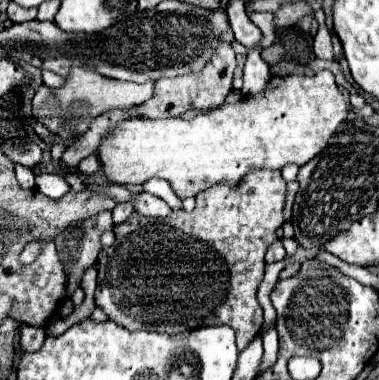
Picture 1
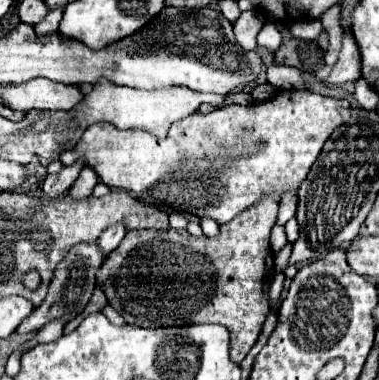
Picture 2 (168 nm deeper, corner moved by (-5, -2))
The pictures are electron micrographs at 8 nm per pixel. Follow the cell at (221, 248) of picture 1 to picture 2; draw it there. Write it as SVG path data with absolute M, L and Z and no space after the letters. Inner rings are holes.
M265 195L261 197L255 205L247 207L243 213L239 213L237 217L233 217L229 223L223 223L219 225L219 235L215 237L195 237L191 233L187 233L185 229L167 229L167 231L159 231L159 229L131 229L127 231L127 235L123 237L121 245L111 251L107 255L107 259L103 261L99 273L97 273L97 285L103 289L109 305L131 325L137 325L137 327L183 327L183 325L195 325L195 323L219 323L219 325L225 325L231 333L231 355L233 355L233 361L241 363L245 359L245 355L251 351L251 347L255 345L261 329L263 329L263 323L269 315L269 301L267 301L267 291L269 291L269 285L275 277L275 263L273 263L273 249L269 245L269 233L271 233L271 227L275 225L277 221L277 211L279 211L279 201L271 195Z

